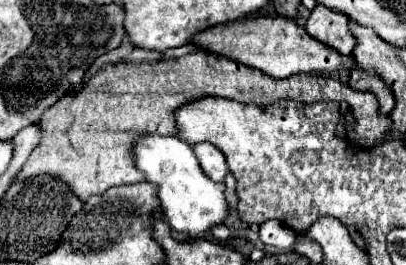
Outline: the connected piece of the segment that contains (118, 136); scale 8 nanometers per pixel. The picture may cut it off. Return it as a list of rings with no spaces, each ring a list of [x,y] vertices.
[[[188,54],[172,60],[158,62],[116,62],[104,64],[82,90],[76,94],[66,94],[60,102],[44,110],[40,126],[40,144],[32,150],[30,158],[22,166],[16,182],[26,182],[34,176],[56,176],[70,186],[82,202],[88,196],[104,194],[112,186],[124,186],[142,182],[144,174],[136,170],[132,158],[132,142],[144,134],[174,136],[174,110],[184,102],[198,100],[202,96],[222,96],[240,102],[254,102],[264,106],[266,102],[288,99],[298,102],[342,102],[350,106],[356,116],[356,128],[348,130],[348,136],[358,142],[388,140],[390,118],[378,114],[376,98],[370,92],[358,92],[350,86],[340,84],[340,80],[320,74],[296,74],[284,80],[276,80],[256,68],[238,64],[228,58],[218,58],[214,54]]]

